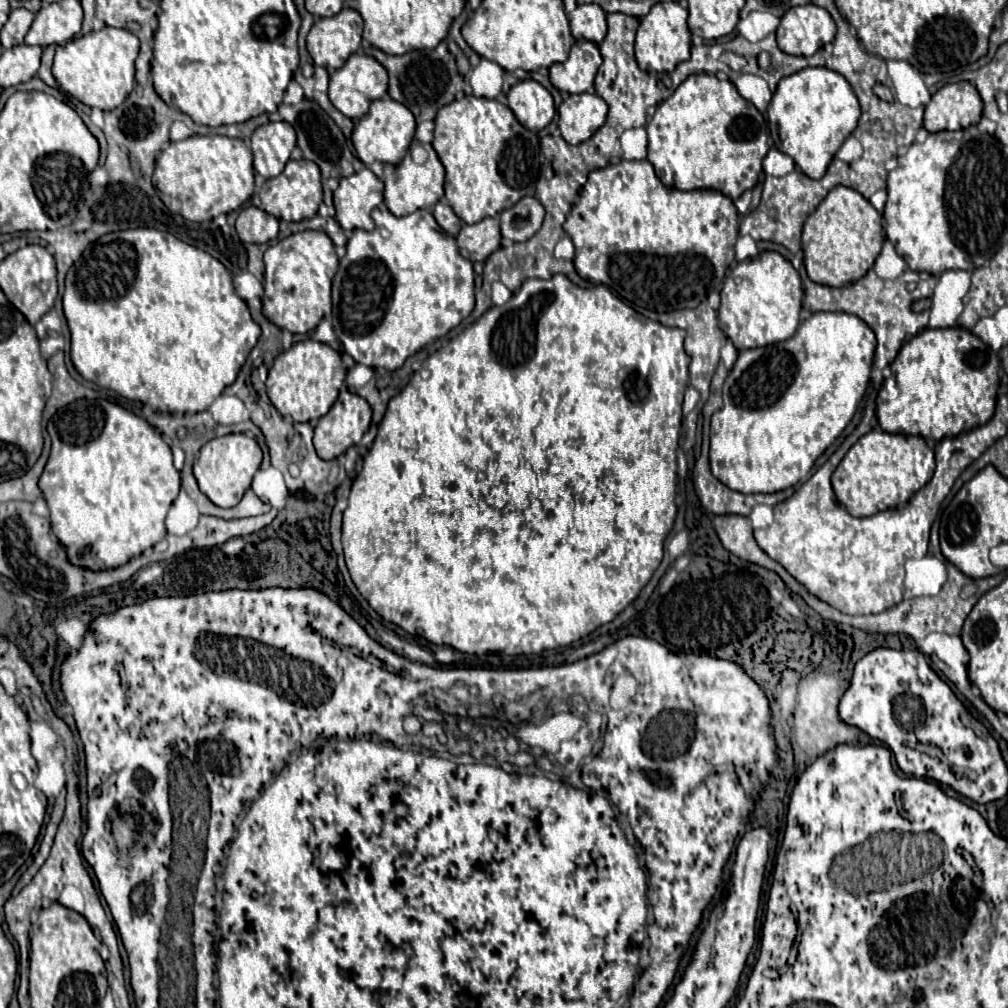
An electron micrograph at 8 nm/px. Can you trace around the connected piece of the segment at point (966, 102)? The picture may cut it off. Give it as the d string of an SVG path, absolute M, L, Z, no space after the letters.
M947 84L931 96L931 102L925 108L923 126L927 132L963 130L979 124L981 110L983 102L973 84Z

